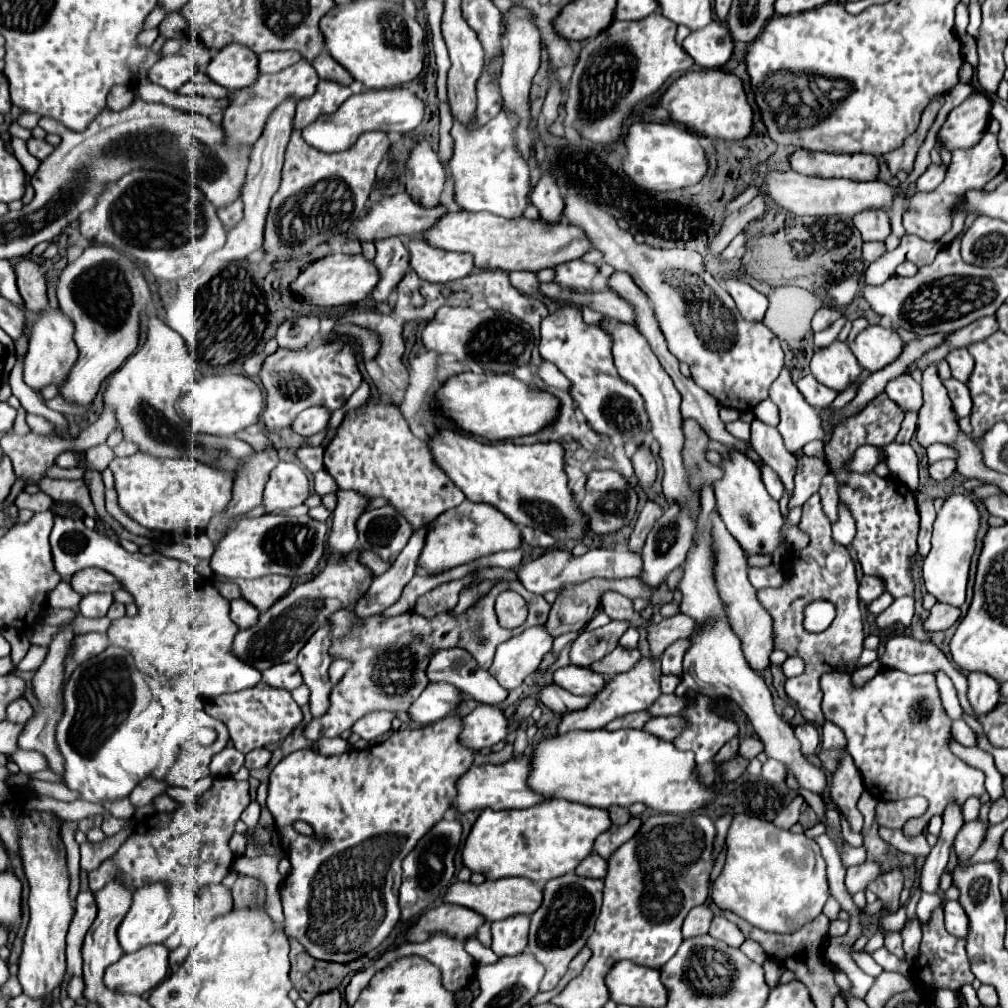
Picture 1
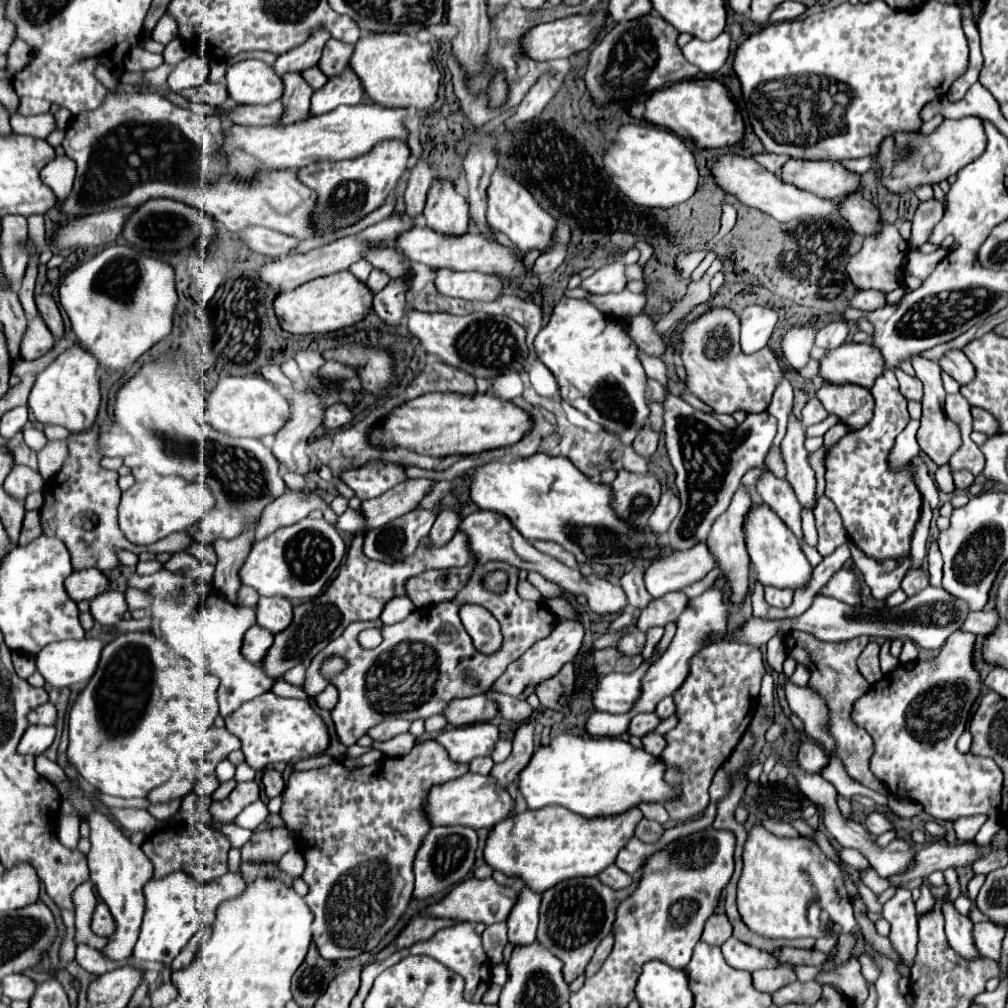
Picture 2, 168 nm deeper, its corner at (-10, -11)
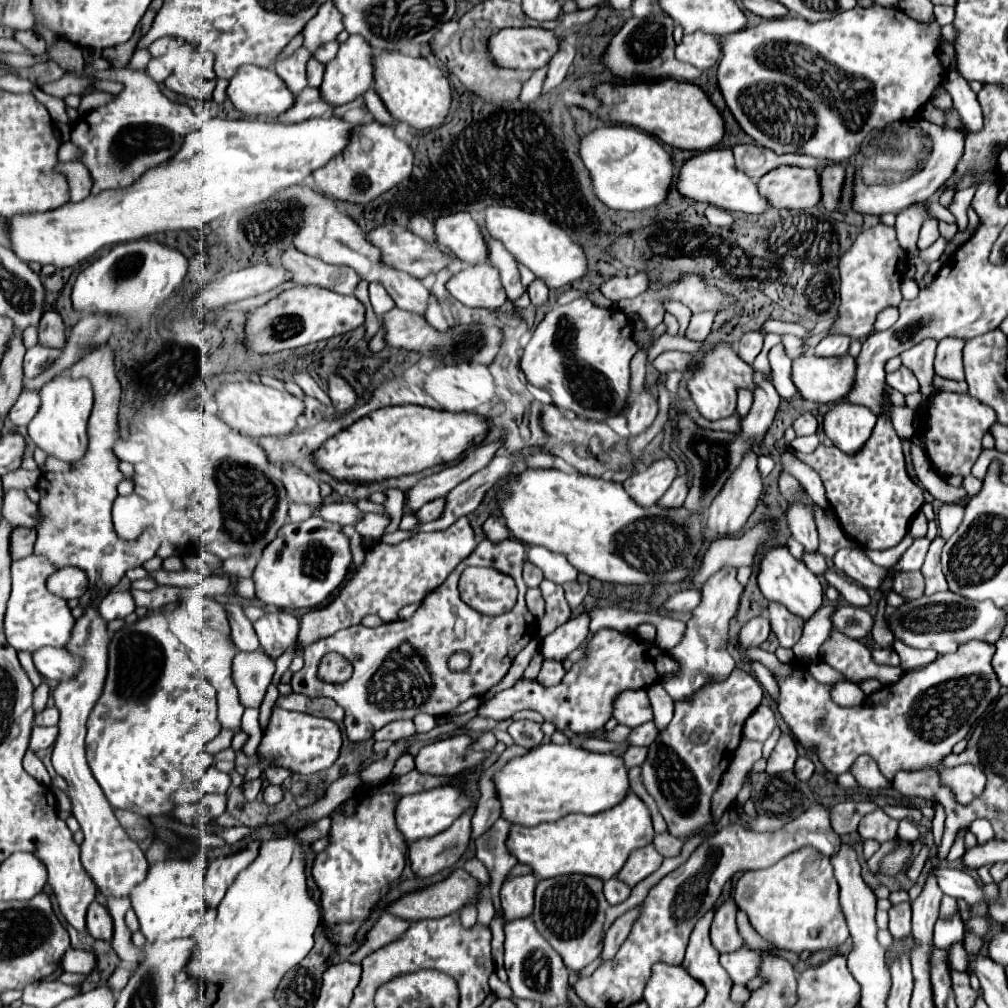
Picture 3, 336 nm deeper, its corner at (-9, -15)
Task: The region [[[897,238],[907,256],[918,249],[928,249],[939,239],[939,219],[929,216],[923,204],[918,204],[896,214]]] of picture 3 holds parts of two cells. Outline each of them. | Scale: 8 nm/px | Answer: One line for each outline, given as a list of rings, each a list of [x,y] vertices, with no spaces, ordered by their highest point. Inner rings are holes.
[[[918,204],[896,214],[895,227],[897,238],[907,256],[918,251],[919,231],[923,222],[929,216],[923,204]]]
[[[928,216],[919,231],[917,246],[920,250],[928,249],[936,240],[939,239],[939,219]]]

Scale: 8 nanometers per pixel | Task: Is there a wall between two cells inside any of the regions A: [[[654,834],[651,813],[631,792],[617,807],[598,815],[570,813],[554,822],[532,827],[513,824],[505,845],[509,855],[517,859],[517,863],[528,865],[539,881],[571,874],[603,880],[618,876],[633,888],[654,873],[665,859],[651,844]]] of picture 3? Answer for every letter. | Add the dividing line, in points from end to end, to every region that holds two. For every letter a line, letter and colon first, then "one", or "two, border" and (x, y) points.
A: two, border (650, 844), (633, 850), (623, 862), (616, 873), (617, 875)

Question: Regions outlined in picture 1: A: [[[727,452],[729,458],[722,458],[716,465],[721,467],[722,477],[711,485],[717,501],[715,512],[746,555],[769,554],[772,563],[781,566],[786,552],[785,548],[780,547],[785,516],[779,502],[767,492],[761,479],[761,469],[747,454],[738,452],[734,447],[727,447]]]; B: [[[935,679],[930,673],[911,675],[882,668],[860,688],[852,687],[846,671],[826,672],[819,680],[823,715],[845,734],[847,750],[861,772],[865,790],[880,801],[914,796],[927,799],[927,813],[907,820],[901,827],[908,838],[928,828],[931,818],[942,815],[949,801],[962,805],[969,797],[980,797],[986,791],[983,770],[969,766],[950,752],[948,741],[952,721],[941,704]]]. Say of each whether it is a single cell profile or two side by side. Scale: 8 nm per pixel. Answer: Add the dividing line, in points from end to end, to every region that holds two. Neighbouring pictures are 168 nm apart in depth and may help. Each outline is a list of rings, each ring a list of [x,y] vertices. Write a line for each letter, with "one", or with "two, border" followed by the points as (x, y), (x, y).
A: one
B: one

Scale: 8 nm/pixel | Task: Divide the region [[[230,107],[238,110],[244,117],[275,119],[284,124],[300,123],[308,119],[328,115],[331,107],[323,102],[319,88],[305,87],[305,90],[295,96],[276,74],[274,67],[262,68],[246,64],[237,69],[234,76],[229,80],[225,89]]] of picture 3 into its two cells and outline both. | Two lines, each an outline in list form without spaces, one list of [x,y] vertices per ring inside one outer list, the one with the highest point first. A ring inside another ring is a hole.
[[[246,64],[237,69],[225,89],[230,107],[238,110],[244,117],[274,119],[294,104],[295,95],[276,74],[274,67],[262,68]]]
[[[305,87],[305,90],[295,96],[294,104],[287,111],[274,118],[284,124],[300,123],[308,119],[323,117],[330,113],[331,107],[323,102],[319,88]]]

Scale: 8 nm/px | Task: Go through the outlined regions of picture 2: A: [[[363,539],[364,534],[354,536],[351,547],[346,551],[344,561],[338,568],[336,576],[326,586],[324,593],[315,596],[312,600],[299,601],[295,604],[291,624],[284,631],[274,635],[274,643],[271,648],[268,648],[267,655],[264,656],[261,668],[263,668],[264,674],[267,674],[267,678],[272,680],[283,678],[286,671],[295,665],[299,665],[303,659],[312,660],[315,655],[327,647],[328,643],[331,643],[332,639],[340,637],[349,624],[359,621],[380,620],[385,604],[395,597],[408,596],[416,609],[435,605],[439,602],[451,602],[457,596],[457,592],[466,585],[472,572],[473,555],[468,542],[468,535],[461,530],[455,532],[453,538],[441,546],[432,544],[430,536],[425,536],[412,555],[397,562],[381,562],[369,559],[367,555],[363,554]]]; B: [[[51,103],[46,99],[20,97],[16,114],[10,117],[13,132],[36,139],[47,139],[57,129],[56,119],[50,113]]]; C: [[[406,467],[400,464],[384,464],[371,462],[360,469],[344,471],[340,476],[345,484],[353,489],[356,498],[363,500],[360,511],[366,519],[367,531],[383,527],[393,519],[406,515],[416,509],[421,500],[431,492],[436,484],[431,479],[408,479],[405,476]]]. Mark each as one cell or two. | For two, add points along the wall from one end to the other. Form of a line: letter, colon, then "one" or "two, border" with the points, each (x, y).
A: two, border (471, 562), (462, 567), (442, 567), (423, 570), (412, 576), (405, 583), (407, 595)
B: two, border (48, 112), (32, 115), (16, 114)
C: two, border (407, 479), (395, 484), (380, 495), (363, 501)

